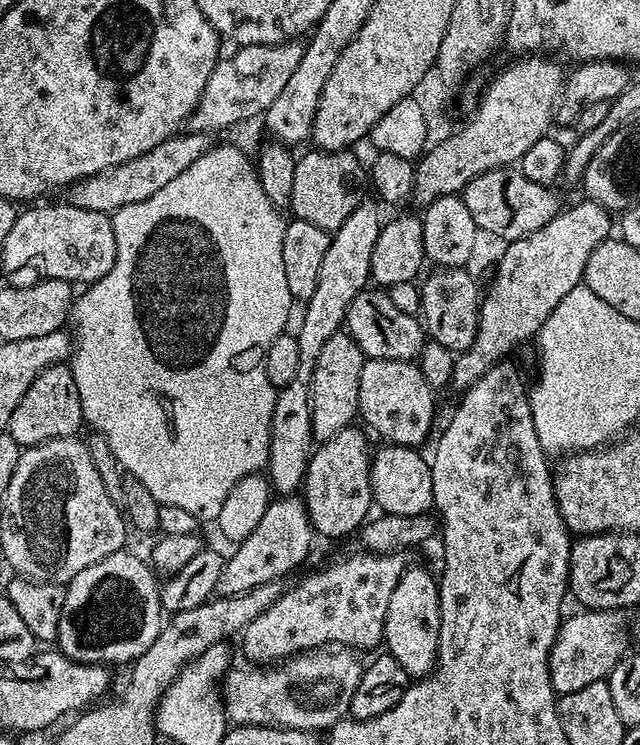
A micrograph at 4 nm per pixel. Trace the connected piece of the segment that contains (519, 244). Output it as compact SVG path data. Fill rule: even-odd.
M580 198L573 208L565 207L554 218L550 218L550 222L542 226L542 230L534 230L522 238L511 241L496 264L496 277L493 278L492 285L486 288L480 301L480 321L476 340L472 343L472 347L456 356L451 387L458 390L468 389L482 377L482 374L503 361L508 356L507 352L514 351L519 344L526 343L531 336L533 339L546 322L546 318L554 314L554 306L558 306L558 302L562 302L562 298L566 298L570 290L581 287L590 254L594 254L599 244L609 239L613 232L613 213L594 200Z

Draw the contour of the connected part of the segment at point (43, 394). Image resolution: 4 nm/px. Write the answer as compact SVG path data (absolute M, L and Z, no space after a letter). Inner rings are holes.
M67 363L52 364L30 382L30 390L22 394L22 402L14 406L14 414L10 414L7 432L22 448L32 447L54 438L76 436L82 428L82 406L78 398L78 386L74 386L74 374Z

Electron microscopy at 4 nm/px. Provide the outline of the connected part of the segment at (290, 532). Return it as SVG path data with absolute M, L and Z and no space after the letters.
M284 494L273 499L266 514L262 514L262 522L258 522L258 526L254 526L254 530L250 530L247 538L239 541L233 547L236 549L233 550L232 557L230 555L227 557L222 570L222 578L218 578L216 592L222 596L237 596L238 594L246 594L246 590L254 590L254 586L262 586L271 580L284 578L287 572L294 571L307 558L308 551L312 548L312 540L314 541L312 523L303 499L296 494Z

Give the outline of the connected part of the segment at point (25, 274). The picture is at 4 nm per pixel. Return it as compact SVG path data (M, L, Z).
M40 202L35 206L28 206L28 208L19 213L14 222L10 234L6 234L6 238L2 241L2 248L4 248L4 276L9 285L14 288L25 288L26 286L34 286L39 280L66 280L69 282L77 282L81 280L81 285L87 286L93 284L96 280L101 280L106 274L110 274L110 266L114 266L116 261L116 243L114 242L114 226L112 225L112 218L109 213L99 212L98 210L86 210L79 208L67 202L61 204L44 204L48 202Z

